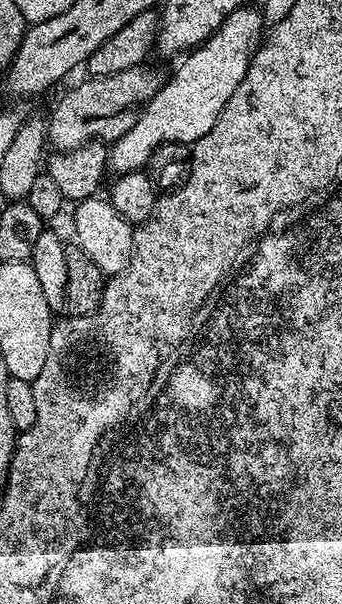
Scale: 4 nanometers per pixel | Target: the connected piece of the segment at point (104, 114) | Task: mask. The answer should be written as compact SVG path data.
M150 65L124 69L124 73L86 77L67 95L58 99L54 112L48 115L48 139L55 148L69 149L91 141L113 141L128 133L130 123L114 123L121 115L137 112L162 87L163 76L158 76Z

